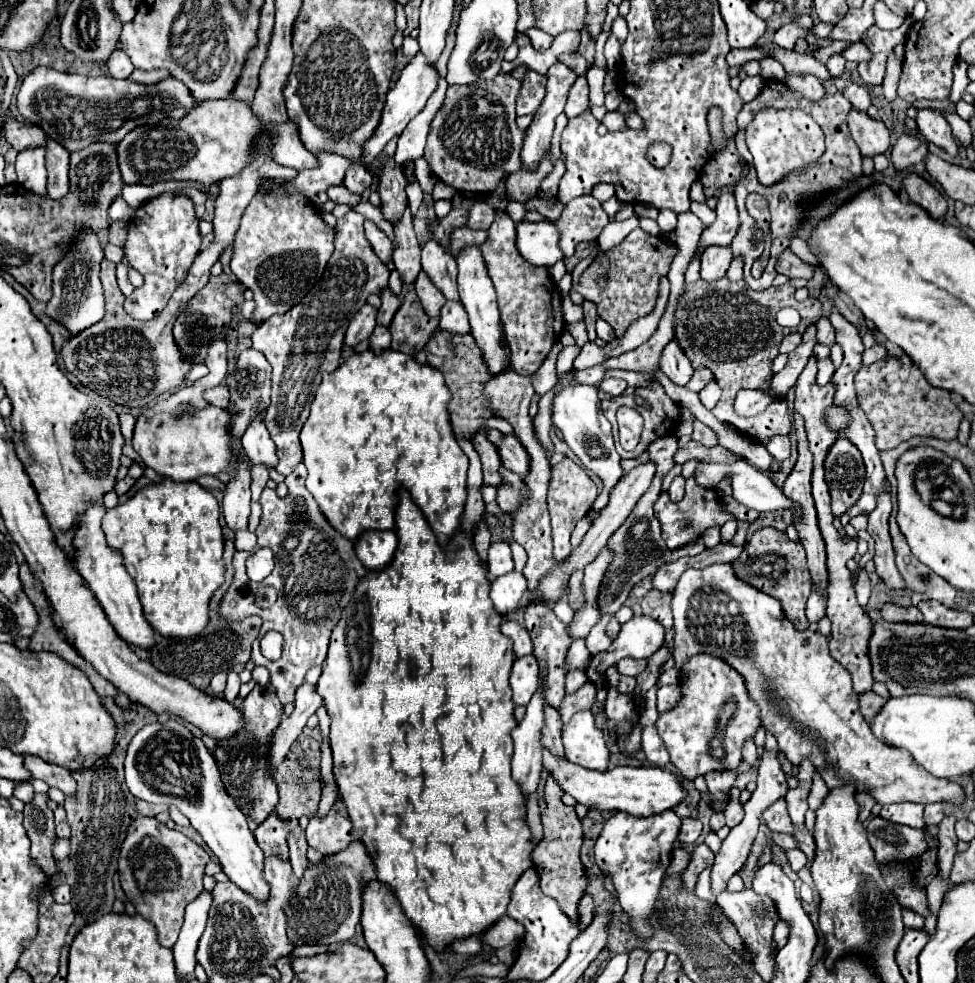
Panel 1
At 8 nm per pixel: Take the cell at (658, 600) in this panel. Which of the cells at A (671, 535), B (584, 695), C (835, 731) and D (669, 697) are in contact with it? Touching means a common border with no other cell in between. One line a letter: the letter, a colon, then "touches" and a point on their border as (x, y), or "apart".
A: apart
B: apart
C: touches (671, 610)
D: apart

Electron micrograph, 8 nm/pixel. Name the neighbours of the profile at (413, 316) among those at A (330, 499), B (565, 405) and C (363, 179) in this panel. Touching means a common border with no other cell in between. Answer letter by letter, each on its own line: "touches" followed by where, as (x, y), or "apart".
A: touches (401, 351)
B: apart
C: apart

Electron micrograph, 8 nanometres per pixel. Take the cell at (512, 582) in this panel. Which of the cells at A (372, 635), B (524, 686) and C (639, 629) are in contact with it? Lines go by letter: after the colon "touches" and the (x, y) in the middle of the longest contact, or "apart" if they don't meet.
A: touches (492, 601)
B: apart
C: apart

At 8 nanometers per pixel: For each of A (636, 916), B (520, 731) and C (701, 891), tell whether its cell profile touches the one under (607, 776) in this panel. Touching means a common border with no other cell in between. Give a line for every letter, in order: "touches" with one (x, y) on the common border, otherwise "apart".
A: touches (639, 816)
B: touches (541, 759)
C: apart

